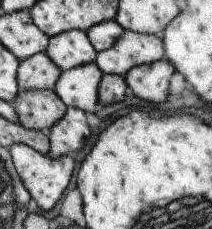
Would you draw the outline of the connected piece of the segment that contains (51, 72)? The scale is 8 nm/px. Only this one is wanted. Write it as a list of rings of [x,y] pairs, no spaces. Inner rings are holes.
[[[45,52],[36,53],[19,63],[17,70],[19,90],[54,90],[60,73],[59,66],[56,66]]]

